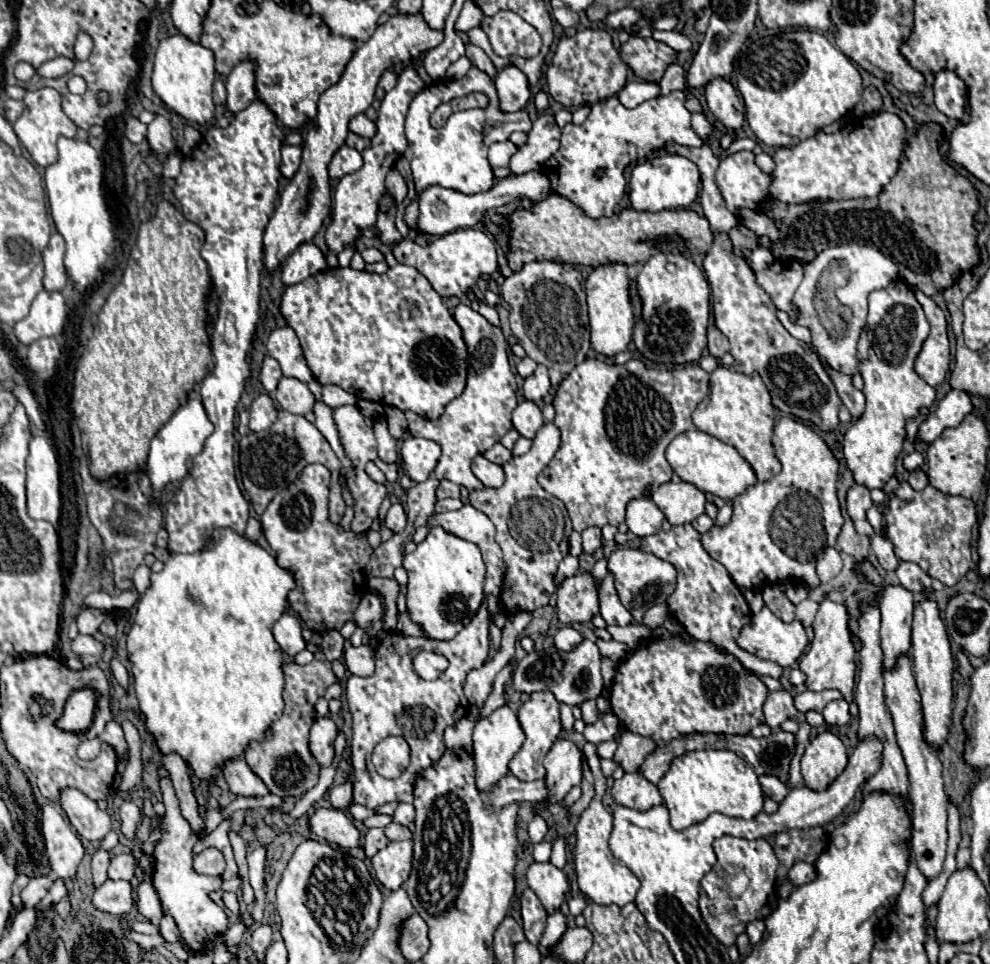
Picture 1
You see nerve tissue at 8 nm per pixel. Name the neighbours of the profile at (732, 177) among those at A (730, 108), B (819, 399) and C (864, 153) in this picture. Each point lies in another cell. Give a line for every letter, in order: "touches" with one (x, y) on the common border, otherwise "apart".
A: apart
B: touches (717, 185)
C: touches (770, 185)

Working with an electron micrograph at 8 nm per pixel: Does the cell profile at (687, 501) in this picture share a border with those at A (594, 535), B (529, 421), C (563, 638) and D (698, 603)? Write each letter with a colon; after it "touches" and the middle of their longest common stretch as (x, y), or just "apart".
A: apart
B: apart
C: apart
D: touches (682, 523)

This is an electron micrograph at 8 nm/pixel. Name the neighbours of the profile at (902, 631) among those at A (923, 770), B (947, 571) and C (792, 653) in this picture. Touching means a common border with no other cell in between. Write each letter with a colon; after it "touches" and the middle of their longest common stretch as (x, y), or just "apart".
A: touches (896, 662)
B: apart
C: apart

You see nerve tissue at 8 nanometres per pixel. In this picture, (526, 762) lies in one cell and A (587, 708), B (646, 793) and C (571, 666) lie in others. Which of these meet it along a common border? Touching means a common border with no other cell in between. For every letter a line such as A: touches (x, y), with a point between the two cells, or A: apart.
A: apart
B: apart
C: touches (547, 690)

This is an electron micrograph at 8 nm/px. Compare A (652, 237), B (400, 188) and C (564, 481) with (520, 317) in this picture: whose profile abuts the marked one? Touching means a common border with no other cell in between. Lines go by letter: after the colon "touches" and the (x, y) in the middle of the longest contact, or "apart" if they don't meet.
A: touches (539, 260)
B: apart
C: touches (570, 372)

